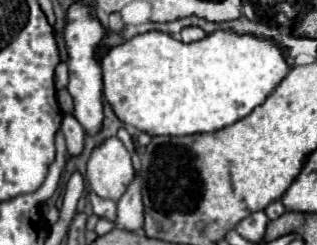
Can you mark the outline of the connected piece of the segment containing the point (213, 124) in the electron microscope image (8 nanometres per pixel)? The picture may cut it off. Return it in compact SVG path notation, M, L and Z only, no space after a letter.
M151 30L111 48L109 54L101 58L101 72L103 96L123 124L147 132L149 136L187 136L215 132L245 118L287 76L289 66L281 50L265 38L217 30L199 42L183 44L165 32Z

